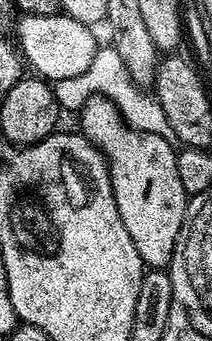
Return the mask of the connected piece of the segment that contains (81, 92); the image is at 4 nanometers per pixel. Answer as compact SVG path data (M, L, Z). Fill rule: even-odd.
M98 47L95 58L83 74L75 78L56 81L55 91L57 102L62 109L73 108L79 110L88 100L94 98L104 98L112 101L114 107L121 112L126 124L131 128L136 128L138 132L153 132L157 136L166 138L173 136L171 126L159 106L159 102L148 91L142 90L131 78L127 66L123 66L123 58L119 58L116 47Z

